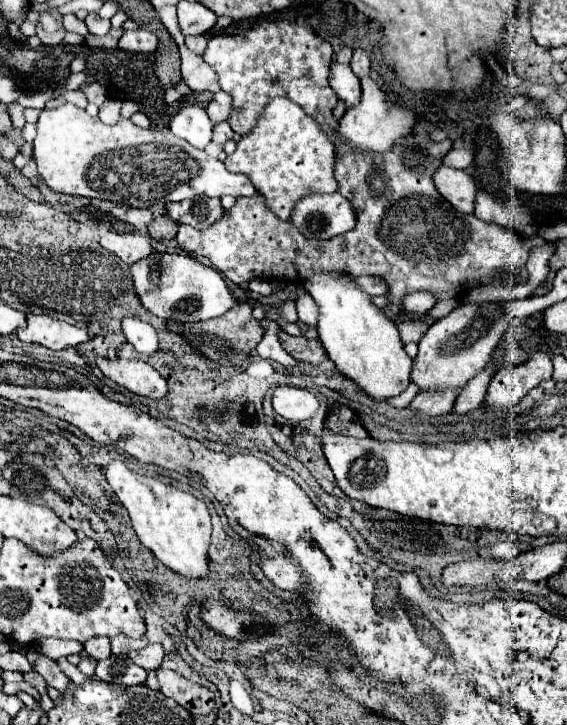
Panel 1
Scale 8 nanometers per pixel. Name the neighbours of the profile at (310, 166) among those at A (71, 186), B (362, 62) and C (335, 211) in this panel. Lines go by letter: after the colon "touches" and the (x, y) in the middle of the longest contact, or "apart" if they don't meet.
A: touches (242, 173)
B: apart
C: touches (308, 195)

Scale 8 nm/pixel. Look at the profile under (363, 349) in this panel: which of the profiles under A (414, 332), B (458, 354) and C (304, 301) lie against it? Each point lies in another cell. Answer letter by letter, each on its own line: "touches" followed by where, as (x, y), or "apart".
A: touches (399, 334)
B: touches (410, 371)
C: touches (318, 308)

